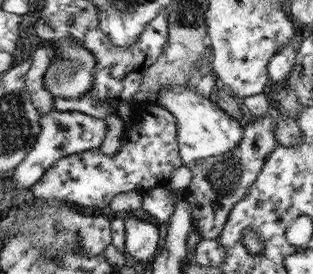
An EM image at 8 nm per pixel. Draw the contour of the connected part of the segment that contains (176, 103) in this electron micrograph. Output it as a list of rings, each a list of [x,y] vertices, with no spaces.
[[[170,85],[161,88],[155,103],[165,106],[177,118],[178,145],[183,166],[189,166],[196,160],[229,152],[243,139],[243,127],[239,125],[238,120],[223,111],[214,98],[209,99],[185,86]]]

